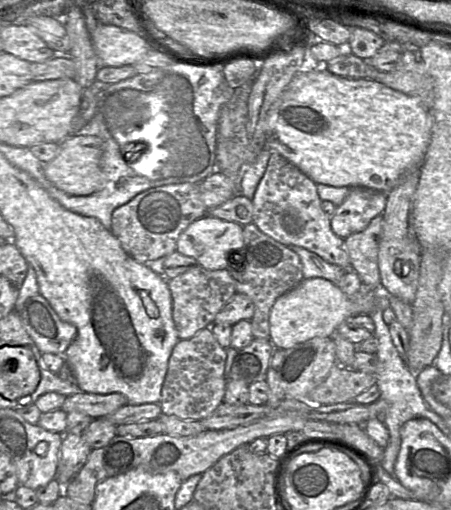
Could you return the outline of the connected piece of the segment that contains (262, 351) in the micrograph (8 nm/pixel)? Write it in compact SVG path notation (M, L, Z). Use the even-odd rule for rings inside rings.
M254 338L248 346L238 350L229 379L242 380L247 385L266 380L274 349L271 340Z

